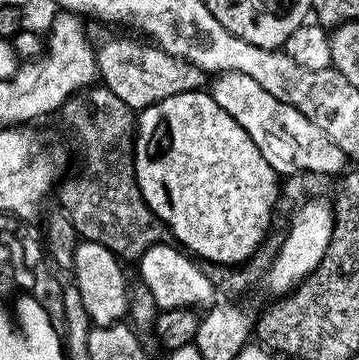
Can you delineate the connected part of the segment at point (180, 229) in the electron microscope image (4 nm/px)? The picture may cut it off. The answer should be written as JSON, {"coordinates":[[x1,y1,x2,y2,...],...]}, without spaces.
{"coordinates":[[210,91,173,94,173,98,165,98,138,113,135,129,137,186,153,214,162,218,170,235,175,235,180,240,178,243,200,261,238,266,260,251,262,244,259,243,271,228,271,215,279,200,279,180,280,173,265,162,265,154,257,150,253,138,217,106]]}

